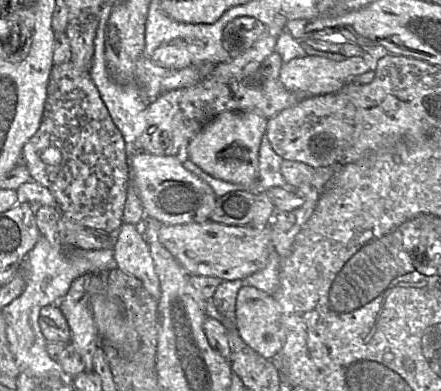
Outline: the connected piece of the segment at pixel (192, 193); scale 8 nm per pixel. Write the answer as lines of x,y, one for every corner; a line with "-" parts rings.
144,151
137,152
130,160
130,181
134,183
141,200
144,214
160,221
163,225
203,223
210,219
217,196
212,188
201,178
188,171
183,164
170,155
153,155

